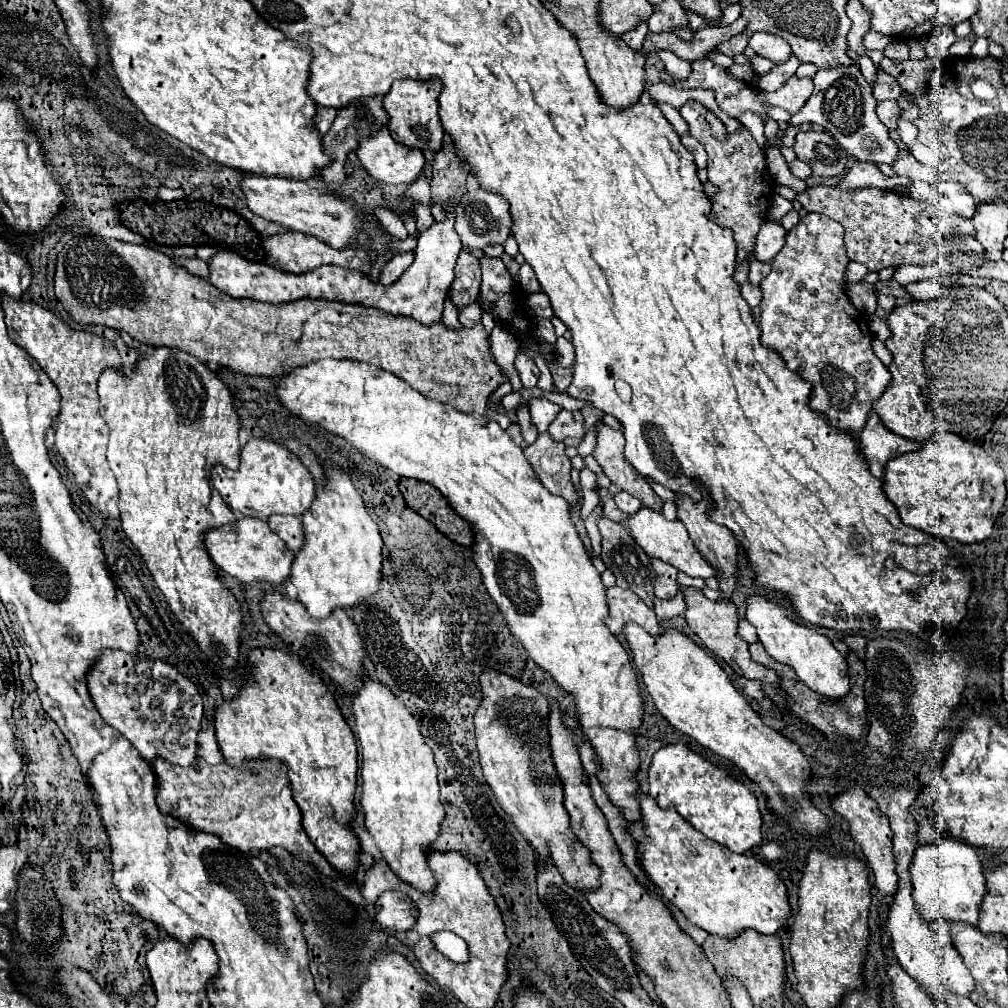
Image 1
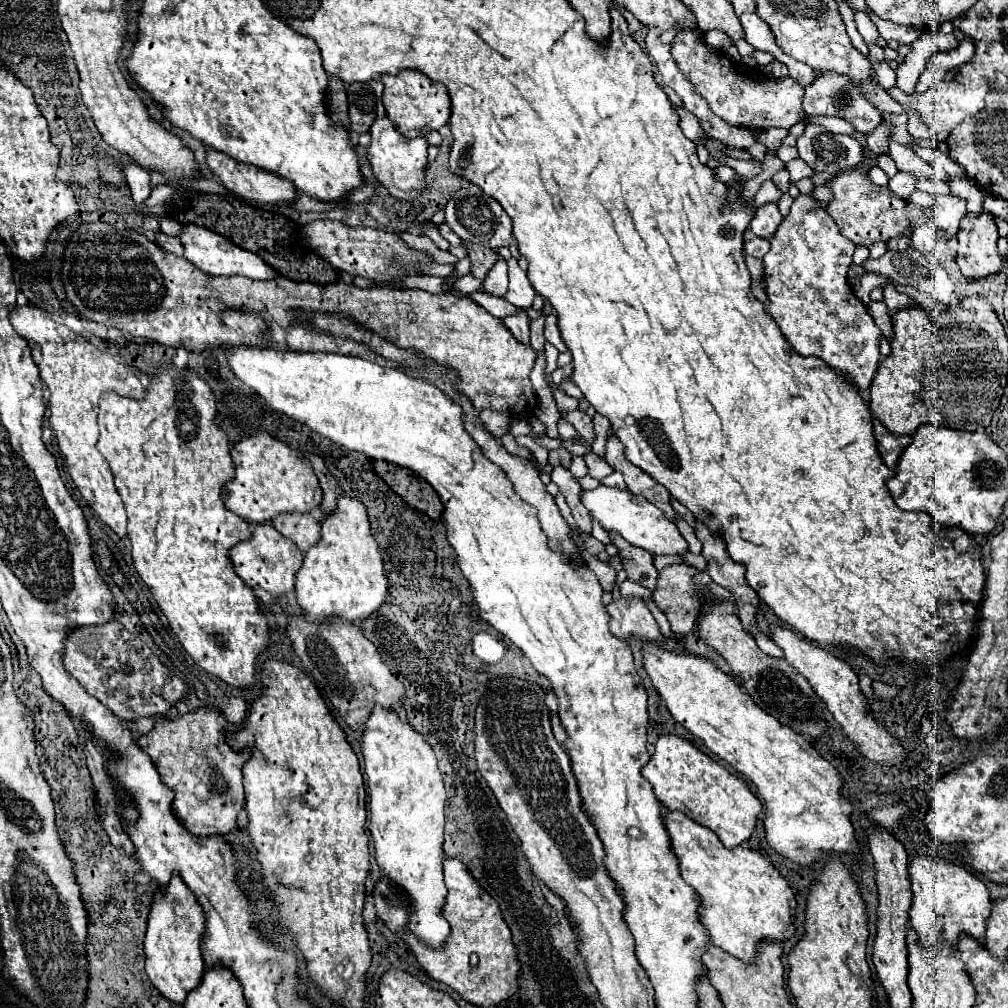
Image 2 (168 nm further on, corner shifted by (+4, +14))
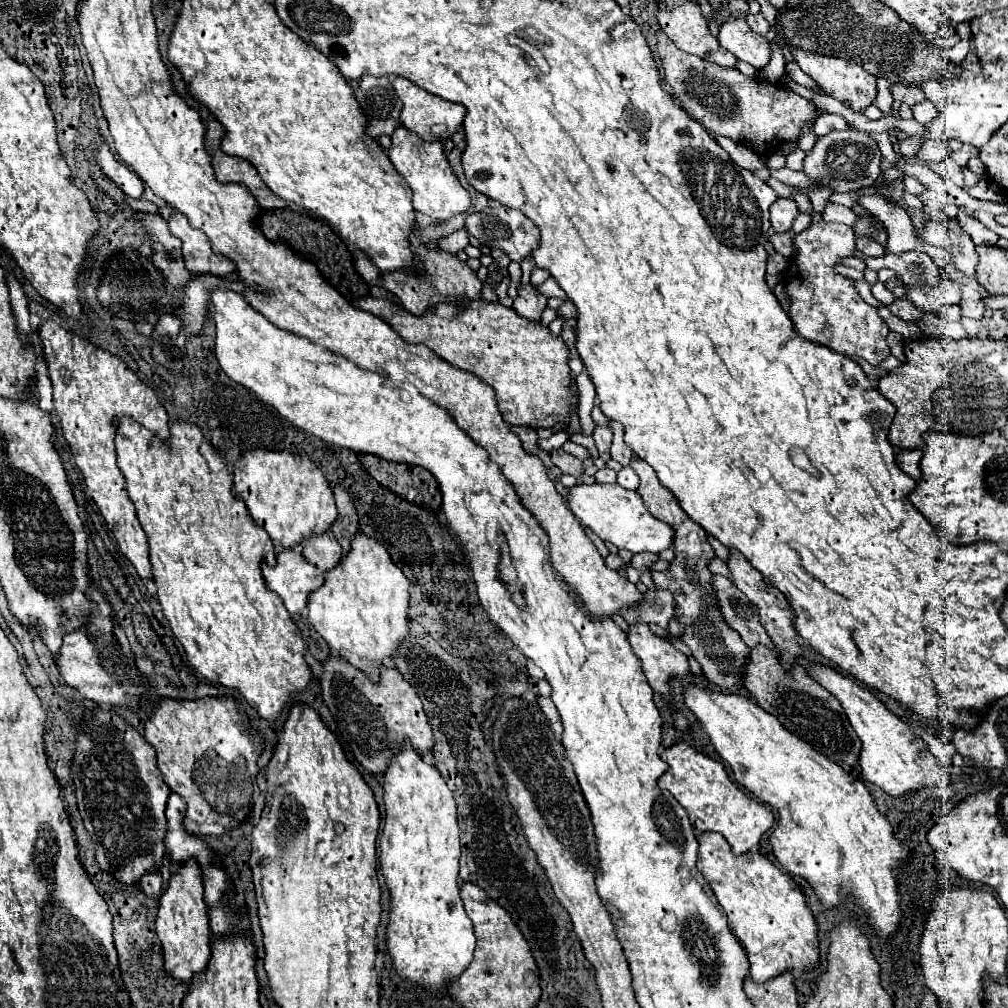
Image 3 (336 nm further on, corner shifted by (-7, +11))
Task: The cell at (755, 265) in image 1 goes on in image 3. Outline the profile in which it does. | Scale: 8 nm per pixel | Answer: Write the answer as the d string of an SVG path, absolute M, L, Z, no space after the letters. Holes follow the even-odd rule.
M773 233L771 237L771 245L777 253L785 255L785 257L793 257L795 255L795 247L793 247L793 237L789 233Z

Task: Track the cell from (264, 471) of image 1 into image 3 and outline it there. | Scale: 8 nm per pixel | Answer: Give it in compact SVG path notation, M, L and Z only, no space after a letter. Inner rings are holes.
M253 449L245 453L233 471L233 495L243 499L255 525L263 527L277 549L293 549L309 535L331 529L337 517L333 489L313 461L289 451Z

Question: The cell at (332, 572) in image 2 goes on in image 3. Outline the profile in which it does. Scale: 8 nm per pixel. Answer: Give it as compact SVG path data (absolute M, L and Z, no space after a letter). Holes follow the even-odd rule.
M359 533L351 541L351 551L341 565L325 573L325 585L311 593L307 605L307 621L315 631L353 667L363 671L371 681L379 683L379 669L393 667L399 643L407 637L409 581L391 561L387 549Z

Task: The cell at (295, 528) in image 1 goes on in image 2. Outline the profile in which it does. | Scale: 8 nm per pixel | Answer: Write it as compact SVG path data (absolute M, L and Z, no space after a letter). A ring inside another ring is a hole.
M278 514L272 520L272 526L286 538L290 538L302 552L314 546L320 540L318 520L308 514Z

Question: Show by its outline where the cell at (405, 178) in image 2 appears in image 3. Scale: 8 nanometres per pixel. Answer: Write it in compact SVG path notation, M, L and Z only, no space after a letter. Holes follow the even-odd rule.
M397 127L391 135L391 149L387 151L397 173L409 183L413 191L413 205L419 213L431 217L433 221L451 219L453 215L467 213L471 207L471 195L455 177L449 159L445 155L443 141L423 141L417 133L407 131L405 127Z

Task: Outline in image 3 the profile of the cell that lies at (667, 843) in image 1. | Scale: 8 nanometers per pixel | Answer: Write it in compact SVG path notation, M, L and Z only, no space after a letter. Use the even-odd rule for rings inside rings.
M699 833L697 869L707 877L719 905L725 909L733 935L743 945L755 983L765 983L787 971L809 971L819 963L817 925L799 885L761 853L735 857L719 833Z

